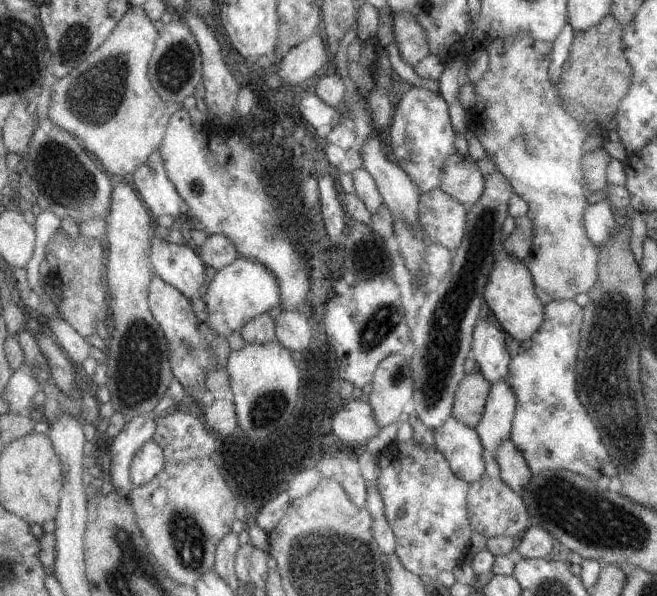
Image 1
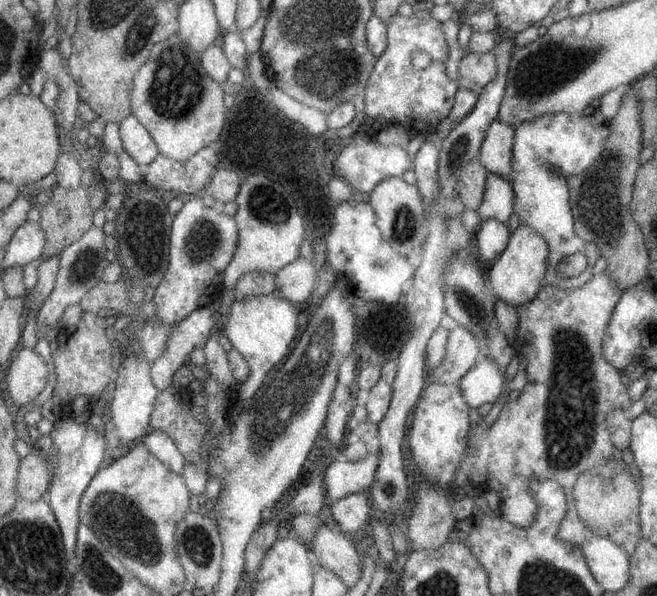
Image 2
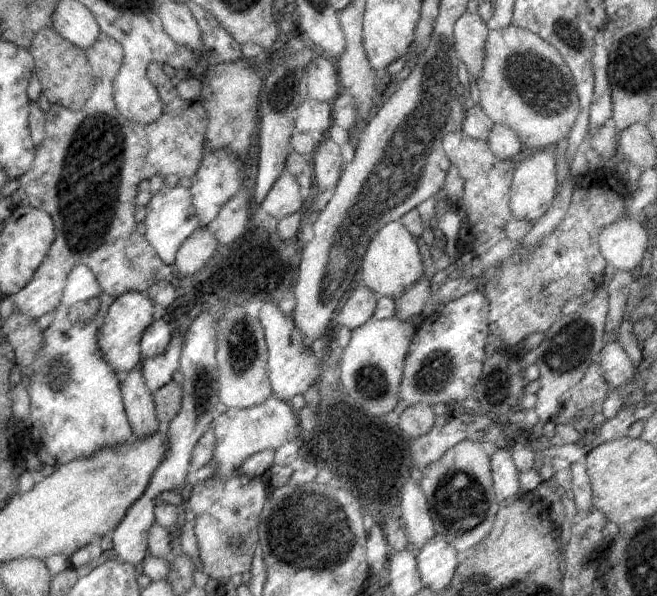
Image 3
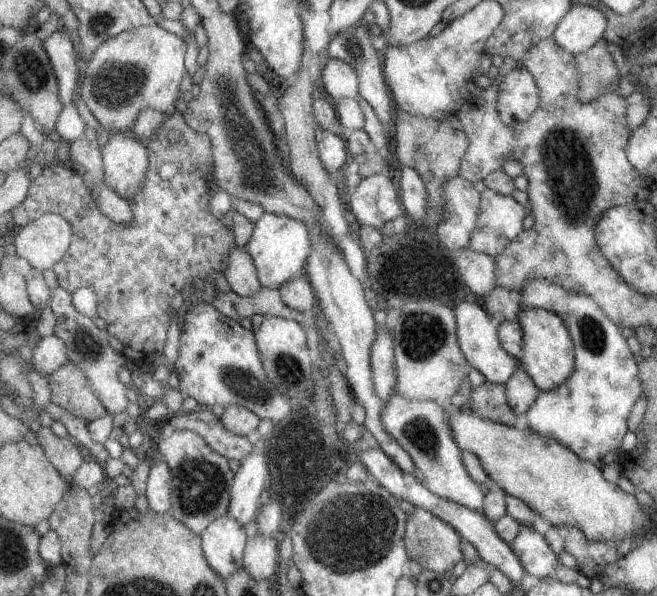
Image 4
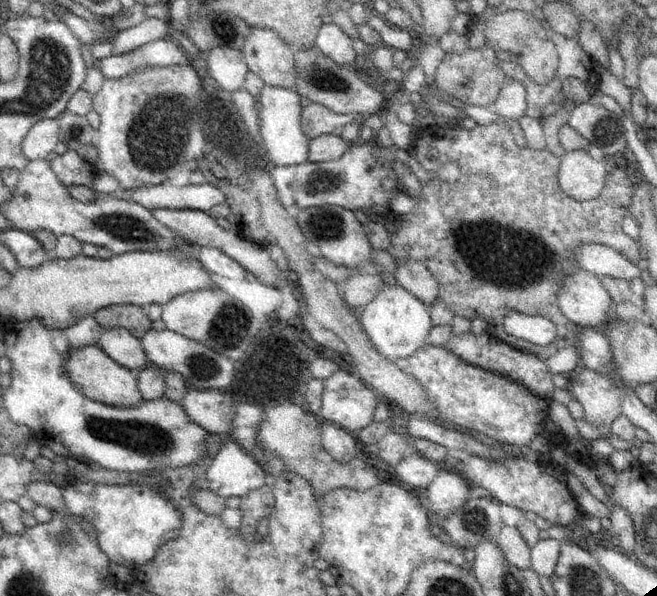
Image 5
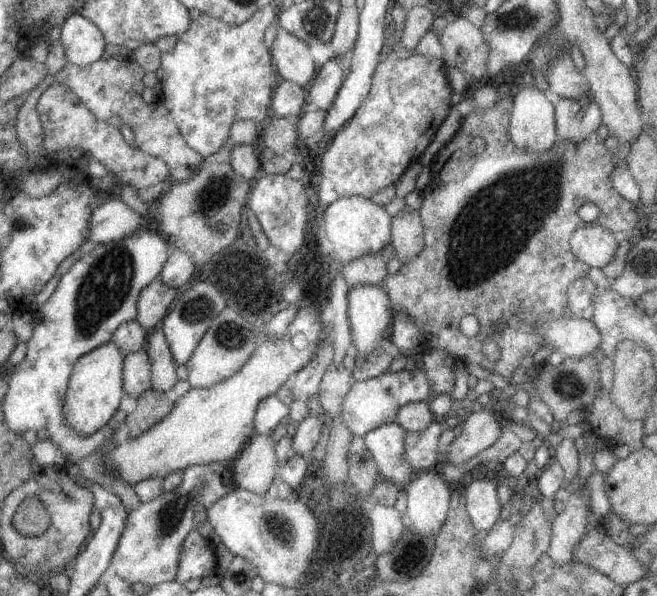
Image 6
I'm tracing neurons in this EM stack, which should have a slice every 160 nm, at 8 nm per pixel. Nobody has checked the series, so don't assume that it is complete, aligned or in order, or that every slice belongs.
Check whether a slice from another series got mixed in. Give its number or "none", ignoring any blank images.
none

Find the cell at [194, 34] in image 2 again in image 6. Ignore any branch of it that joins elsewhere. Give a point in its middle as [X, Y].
[427, 499]

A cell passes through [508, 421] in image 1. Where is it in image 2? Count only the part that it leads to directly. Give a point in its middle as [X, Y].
[498, 203]

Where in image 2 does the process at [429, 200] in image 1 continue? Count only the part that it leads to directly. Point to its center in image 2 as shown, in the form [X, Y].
[462, 352]

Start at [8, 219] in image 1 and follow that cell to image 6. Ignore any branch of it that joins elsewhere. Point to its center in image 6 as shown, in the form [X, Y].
[594, 246]

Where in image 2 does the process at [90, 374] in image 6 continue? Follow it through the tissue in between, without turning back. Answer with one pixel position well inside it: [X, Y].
[517, 277]

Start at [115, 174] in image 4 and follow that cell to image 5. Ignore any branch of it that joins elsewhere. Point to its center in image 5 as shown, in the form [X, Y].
[584, 301]

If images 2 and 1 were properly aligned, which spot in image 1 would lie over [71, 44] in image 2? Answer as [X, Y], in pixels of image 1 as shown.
[89, 570]

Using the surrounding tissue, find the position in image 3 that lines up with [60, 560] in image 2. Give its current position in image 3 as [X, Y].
[615, 56]

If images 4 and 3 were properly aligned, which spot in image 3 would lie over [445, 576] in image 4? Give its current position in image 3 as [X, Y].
[211, 576]

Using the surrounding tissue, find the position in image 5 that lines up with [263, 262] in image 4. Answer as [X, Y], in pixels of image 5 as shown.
[401, 288]

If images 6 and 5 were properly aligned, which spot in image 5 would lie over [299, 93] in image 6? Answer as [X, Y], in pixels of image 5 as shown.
[428, 479]

